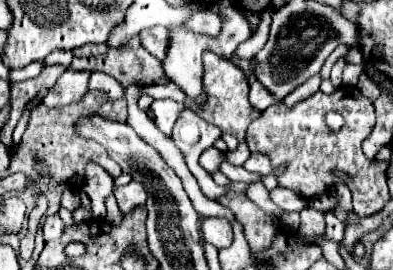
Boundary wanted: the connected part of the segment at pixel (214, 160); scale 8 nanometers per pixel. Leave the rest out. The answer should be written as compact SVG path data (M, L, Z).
M215 146L207 148L207 150L199 156L199 164L201 164L207 172L215 172L215 170L219 170L221 160L223 160L223 154L221 154Z

